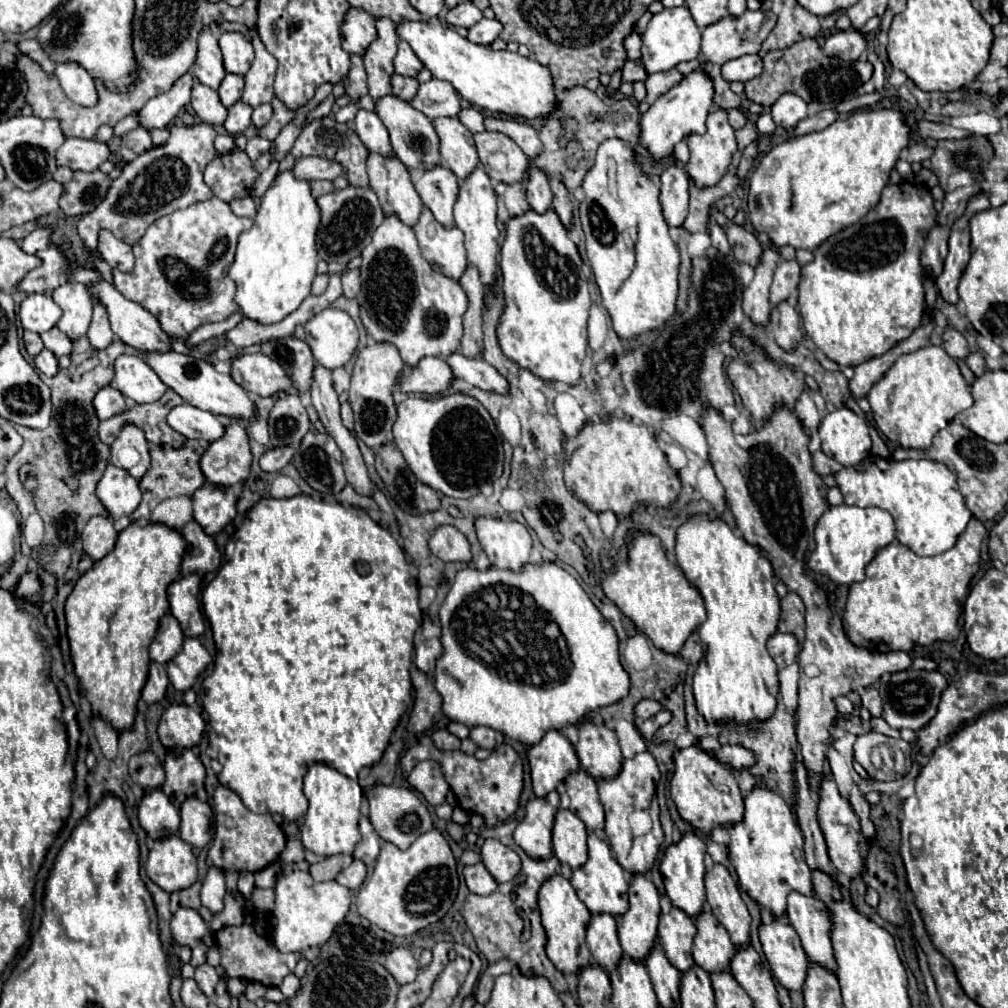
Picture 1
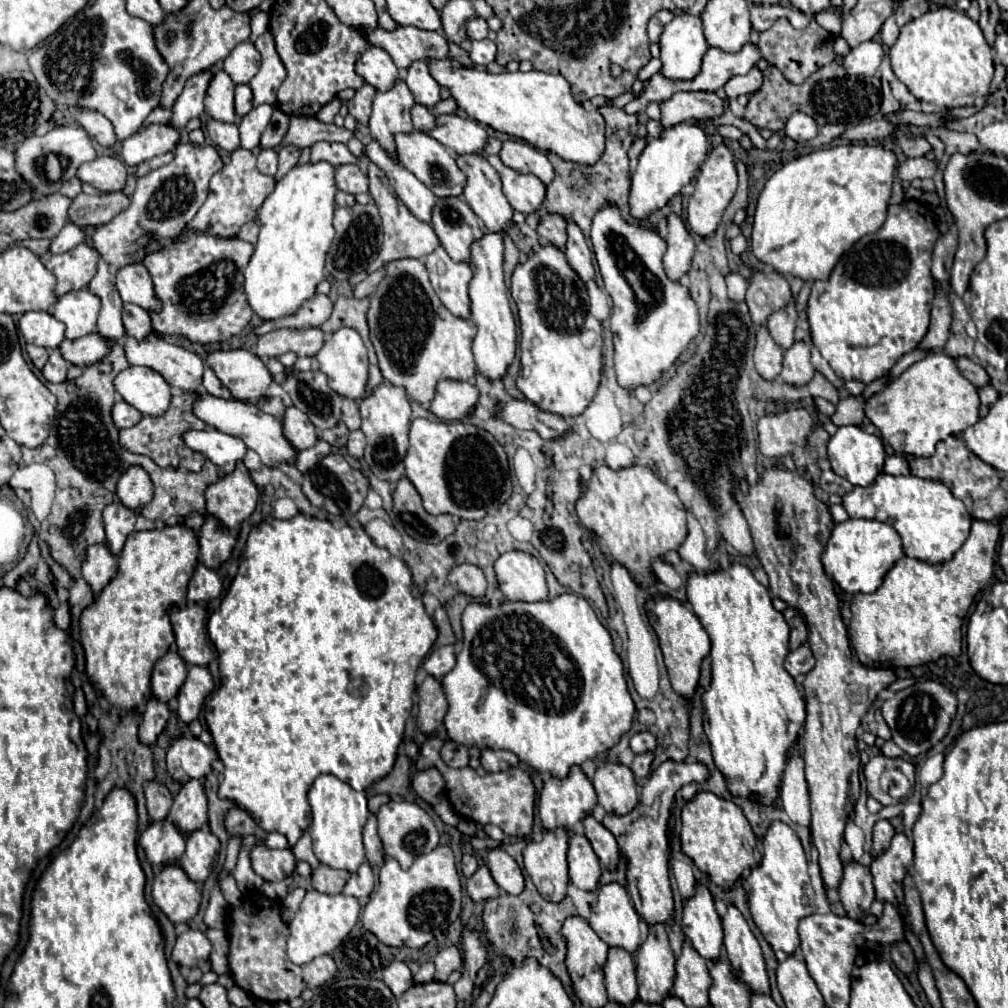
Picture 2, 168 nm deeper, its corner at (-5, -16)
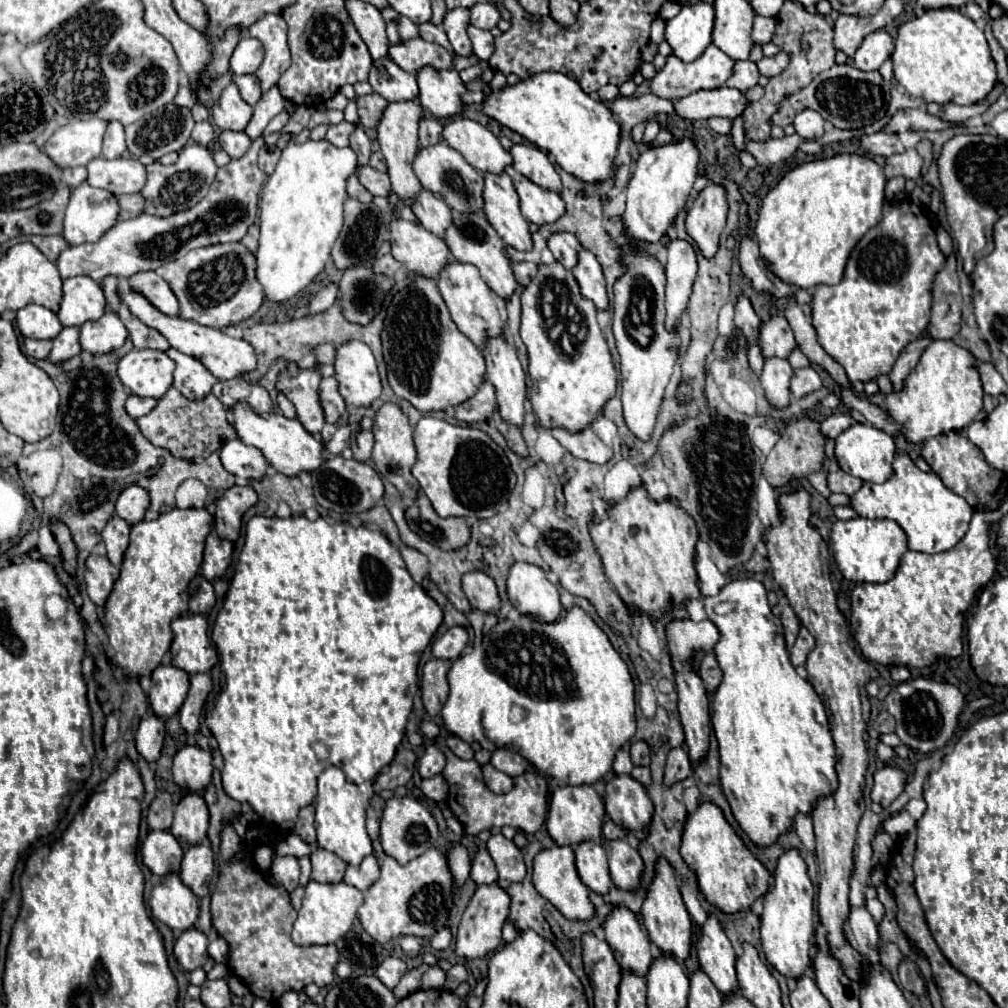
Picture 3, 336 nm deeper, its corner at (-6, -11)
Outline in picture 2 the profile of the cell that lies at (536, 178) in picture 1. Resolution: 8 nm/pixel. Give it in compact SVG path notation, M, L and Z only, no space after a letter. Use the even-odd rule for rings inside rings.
M544 216L538 226L538 236L540 236L540 242L552 244L564 252L566 240L568 240L566 220L562 220L560 216Z

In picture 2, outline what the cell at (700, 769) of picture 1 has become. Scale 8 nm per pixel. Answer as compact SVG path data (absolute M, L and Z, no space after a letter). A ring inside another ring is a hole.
M698 792L694 800L686 802L682 808L682 832L680 832L682 852L694 860L694 864L708 874L710 882L722 890L732 890L742 878L744 870L752 870L762 860L762 850L752 834L748 820L742 810L730 802L722 800L712 792Z

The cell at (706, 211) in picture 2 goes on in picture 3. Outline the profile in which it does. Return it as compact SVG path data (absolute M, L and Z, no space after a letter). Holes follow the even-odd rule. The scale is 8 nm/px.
M707 183L707 187L703 191L699 191L699 195L693 201L693 207L689 209L687 219L685 219L685 229L687 229L689 237L699 245L699 249L705 257L715 255L719 237L725 229L725 219L727 219L727 191L725 191L725 187L719 183Z

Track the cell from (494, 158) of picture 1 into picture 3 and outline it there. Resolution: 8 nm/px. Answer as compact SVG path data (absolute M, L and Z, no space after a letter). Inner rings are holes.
M511 165L505 167L505 173L511 177L515 191L519 195L519 207L527 221L535 225L545 225L557 221L565 213L565 203L555 191L547 191L531 183L525 175L519 175Z

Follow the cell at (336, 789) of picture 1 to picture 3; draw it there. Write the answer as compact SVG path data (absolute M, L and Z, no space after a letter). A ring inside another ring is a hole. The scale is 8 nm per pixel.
M327 767L319 775L319 795L315 803L315 829L317 829L317 845L325 851L335 853L349 865L359 865L363 857L371 855L371 839L365 829L365 795L359 791L355 783L345 779L345 773L339 767Z

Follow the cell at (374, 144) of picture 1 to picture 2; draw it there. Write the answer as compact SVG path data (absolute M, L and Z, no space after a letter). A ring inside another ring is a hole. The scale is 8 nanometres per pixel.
M370 142L366 146L366 156L378 164L384 174L388 176L396 196L406 204L406 208L422 222L430 224L432 220L432 210L436 206L436 196L430 192L430 188L426 188L414 174L410 174L398 160L390 158L378 142Z

